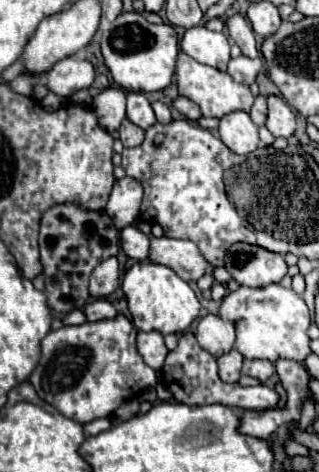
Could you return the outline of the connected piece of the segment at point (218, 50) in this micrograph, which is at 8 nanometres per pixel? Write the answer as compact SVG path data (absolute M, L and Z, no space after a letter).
M206 26L188 28L180 40L180 50L200 64L226 70L230 60L230 44L222 32L212 32Z

